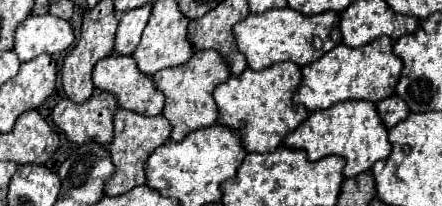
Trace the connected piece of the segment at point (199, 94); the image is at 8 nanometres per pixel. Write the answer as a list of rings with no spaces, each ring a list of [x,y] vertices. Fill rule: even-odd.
[[[215,50],[195,52],[189,62],[177,66],[177,68],[165,68],[165,70],[159,70],[153,74],[155,88],[165,94],[163,116],[171,124],[169,138],[173,142],[179,142],[185,134],[189,134],[193,130],[213,126],[217,122],[217,106],[213,100],[213,90],[221,82],[225,82],[229,76],[231,74],[227,70],[227,64],[221,60],[219,54],[215,54]]]

